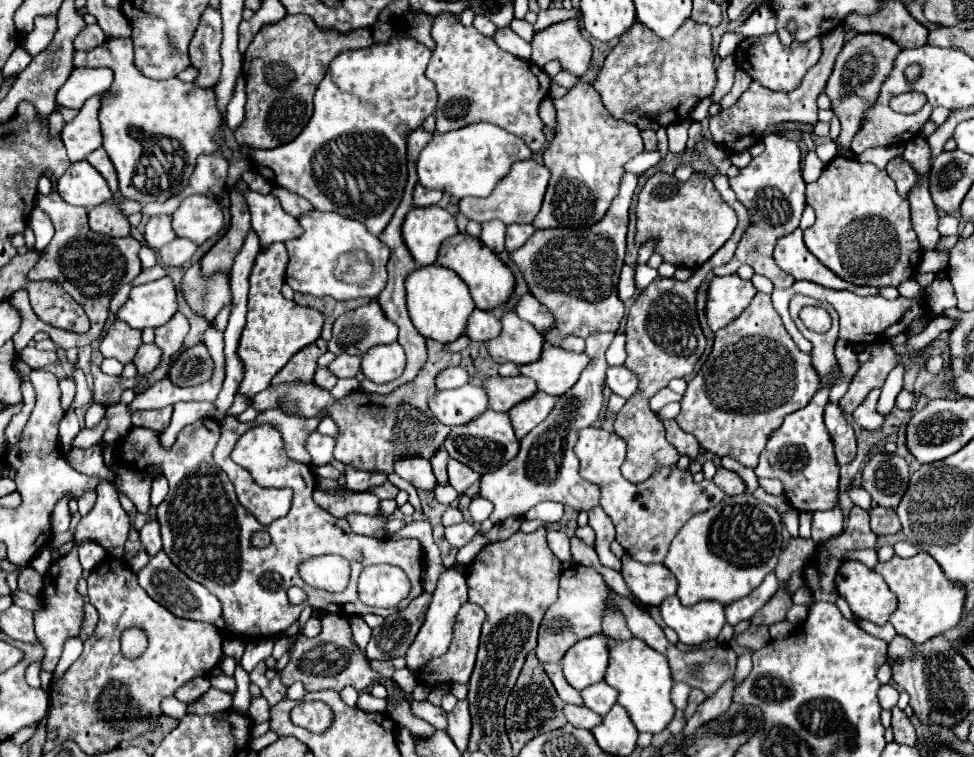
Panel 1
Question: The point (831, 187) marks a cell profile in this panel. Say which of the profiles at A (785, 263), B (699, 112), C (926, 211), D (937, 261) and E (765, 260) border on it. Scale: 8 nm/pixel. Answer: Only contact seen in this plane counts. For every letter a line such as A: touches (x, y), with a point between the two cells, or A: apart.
A: touches (831, 269)
B: apart
C: touches (912, 225)
D: touches (919, 261)
E: touches (805, 195)

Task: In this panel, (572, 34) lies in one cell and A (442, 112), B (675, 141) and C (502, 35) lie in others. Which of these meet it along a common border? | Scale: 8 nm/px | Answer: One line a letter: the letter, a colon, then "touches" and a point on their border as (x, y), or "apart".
A: touches (571, 72)
B: apart
C: touches (530, 50)

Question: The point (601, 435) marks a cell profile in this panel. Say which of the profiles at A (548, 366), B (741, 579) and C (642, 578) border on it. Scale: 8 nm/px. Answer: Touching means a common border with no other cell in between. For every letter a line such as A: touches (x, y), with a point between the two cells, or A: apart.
A: apart
B: touches (685, 523)
C: touches (642, 561)

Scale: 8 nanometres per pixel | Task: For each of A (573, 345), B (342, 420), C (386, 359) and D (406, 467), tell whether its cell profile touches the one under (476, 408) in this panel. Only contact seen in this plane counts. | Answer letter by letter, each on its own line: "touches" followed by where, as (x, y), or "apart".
A: apart
B: touches (433, 412)
C: apart
D: apart

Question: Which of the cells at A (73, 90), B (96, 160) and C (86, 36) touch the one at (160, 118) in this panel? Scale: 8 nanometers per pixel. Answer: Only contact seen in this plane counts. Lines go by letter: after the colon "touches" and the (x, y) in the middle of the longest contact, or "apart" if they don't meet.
A: touches (101, 66)
B: touches (114, 168)
C: touches (93, 48)

